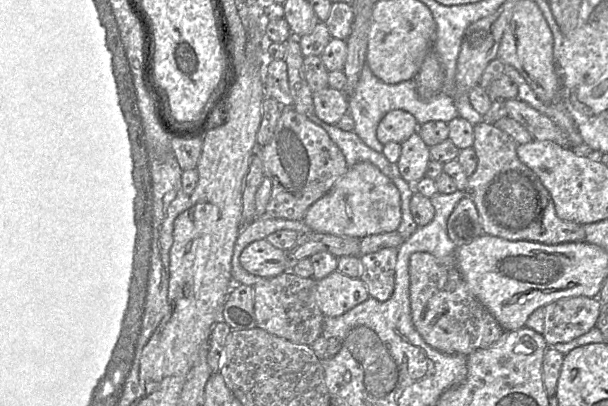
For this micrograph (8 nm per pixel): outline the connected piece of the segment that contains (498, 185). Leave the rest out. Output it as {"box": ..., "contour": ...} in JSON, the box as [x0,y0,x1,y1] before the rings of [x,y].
{"box":[462,120,586,245],"contour":[[[484,120],[474,126],[473,148],[477,156],[477,167],[474,173],[468,176],[467,189],[462,192],[473,199],[484,233],[510,241],[526,240],[548,245],[584,242],[586,235],[583,225],[563,220],[557,216],[548,190],[539,177],[519,160],[517,145],[507,133],[489,121]]]}

